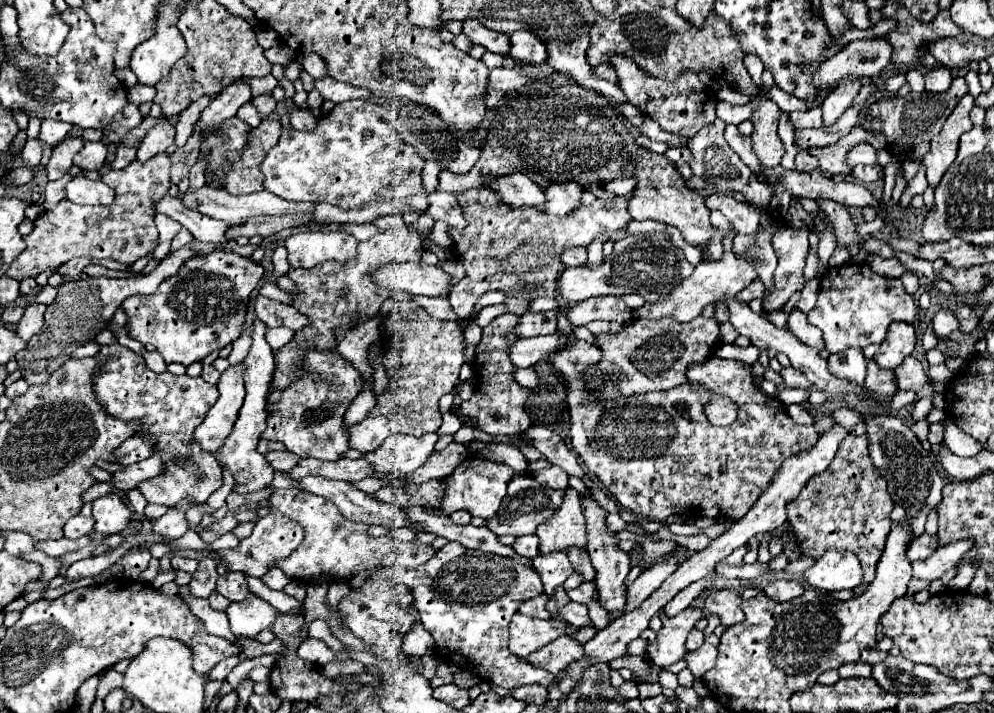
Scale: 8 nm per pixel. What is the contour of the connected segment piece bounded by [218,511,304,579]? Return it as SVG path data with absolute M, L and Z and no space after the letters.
M272 511L264 519L256 521L254 533L248 539L240 541L236 549L220 551L218 565L222 565L226 571L240 571L244 575L260 579L270 567L274 567L276 559L284 559L292 551L296 551L302 539L304 539L304 529L298 523L292 523L292 519L288 519L288 515L280 515L280 511Z

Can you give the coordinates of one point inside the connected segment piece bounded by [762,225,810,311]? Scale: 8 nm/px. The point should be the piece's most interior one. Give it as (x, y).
(791, 245)

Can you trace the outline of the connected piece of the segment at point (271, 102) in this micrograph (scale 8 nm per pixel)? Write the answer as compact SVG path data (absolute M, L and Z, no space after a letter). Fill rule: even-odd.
M260 95L260 97L252 97L252 103L256 105L258 113L262 119L266 119L274 109L276 109L276 99L272 95Z

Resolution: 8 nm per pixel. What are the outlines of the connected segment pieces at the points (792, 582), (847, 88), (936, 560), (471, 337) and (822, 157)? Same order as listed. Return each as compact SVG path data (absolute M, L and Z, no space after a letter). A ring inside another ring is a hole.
M776 579L766 585L764 593L772 597L774 601L788 601L794 597L800 597L804 593L804 581L800 579Z
M850 81L850 83L836 87L836 91L832 91L832 95L828 95L824 99L824 103L822 103L824 123L822 123L822 127L832 127L832 123L836 123L836 119L852 105L852 99L858 95L860 87L862 85L858 81Z
M964 539L958 543L950 543L946 547L936 549L926 561L912 563L912 577L914 579L924 579L924 581L934 581L940 579L948 569L956 567L956 563L966 555L966 551L972 547L972 541Z
M471 323L466 327L464 337L468 344L476 346L482 338L482 328L475 323Z
M858 125L844 139L840 139L838 143L816 151L816 157L820 161L820 169L828 175L850 175L852 169L844 163L844 159L848 157L848 151L852 147L856 147L856 143L870 143L877 149L887 148L888 146L884 135L866 131Z

